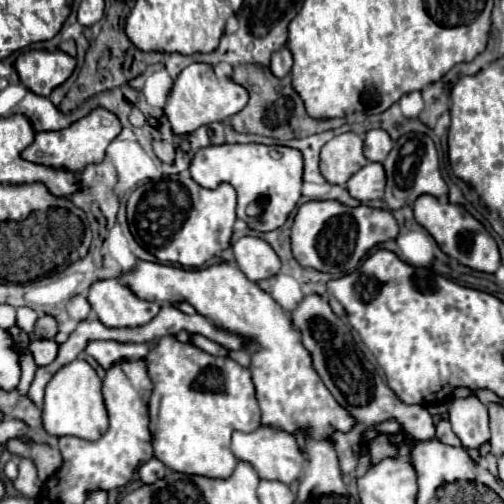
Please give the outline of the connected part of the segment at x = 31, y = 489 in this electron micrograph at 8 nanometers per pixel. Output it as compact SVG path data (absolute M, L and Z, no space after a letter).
M22 459L18 465L18 477L14 479L14 487L24 497L38 497L42 489L42 481L36 475L36 467L30 459Z

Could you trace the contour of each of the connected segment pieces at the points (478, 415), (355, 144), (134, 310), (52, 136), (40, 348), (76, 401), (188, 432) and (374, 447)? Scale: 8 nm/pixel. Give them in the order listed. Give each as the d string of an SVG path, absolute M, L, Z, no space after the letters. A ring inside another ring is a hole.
M476 397L456 399L448 411L448 421L466 449L478 449L490 439L486 405L482 405Z
M352 131L330 139L320 153L320 171L326 181L334 185L346 185L354 171L362 169L368 159L362 153L364 137Z
M118 279L94 281L88 301L106 327L140 327L160 311L158 303L138 299Z
M96 107L86 117L74 121L66 129L36 133L34 143L24 149L22 157L28 161L34 161L34 163L50 165L50 167L66 167L70 171L80 171L86 165L100 163L104 159L108 143L120 133L120 129L122 129L122 125L112 111L108 111L104 107Z
M32 339L28 349L32 351L36 365L48 365L56 359L58 343L56 341L46 341L46 339Z
M74 359L50 379L50 383L46 385L42 421L44 429L50 435L74 435L86 441L98 439L108 429L108 411L102 397L102 381L84 359Z
M162 337L158 347L146 355L148 375L154 383L150 397L150 431L154 455L172 471L190 475L206 475L212 479L226 479L232 475L238 459L230 451L232 431L254 431L260 427L260 407L248 367L238 365L230 357L214 357L192 343L180 343L174 337Z
M380 435L380 437L376 437L370 445L372 463L378 463L378 459L384 459L386 455L394 455L394 443L398 443L398 439L402 439L402 435L396 435L396 437Z

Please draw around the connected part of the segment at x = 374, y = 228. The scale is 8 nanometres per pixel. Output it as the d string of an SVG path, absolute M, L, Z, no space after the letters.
M330 199L330 201L308 201L308 203L302 203L298 207L298 213L296 213L292 229L290 229L290 241L292 241L294 259L298 259L298 263L302 263L302 267L314 267L316 271L330 273L330 275L346 275L346 273L356 269L356 265L362 261L362 257L374 245L380 245L388 239L396 239L398 231L400 229L398 229L398 223L396 223L392 211L374 209L368 205L348 207L348 205L334 201L334 199Z

